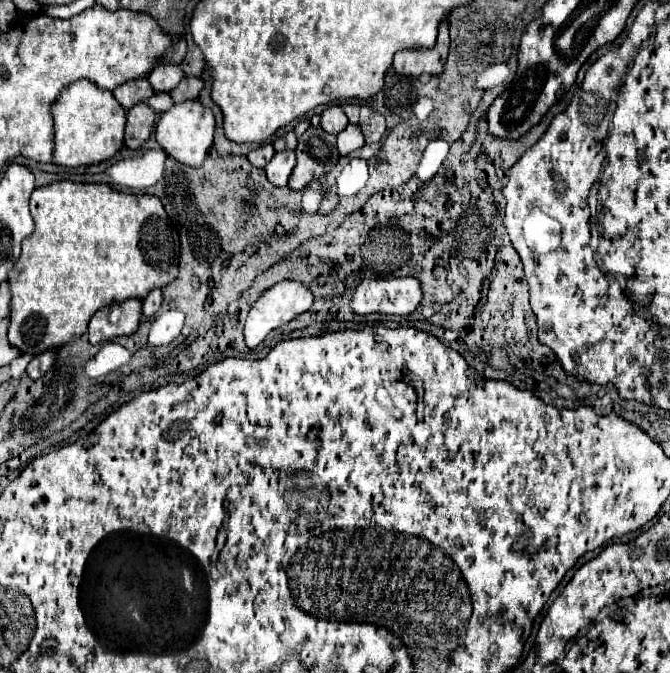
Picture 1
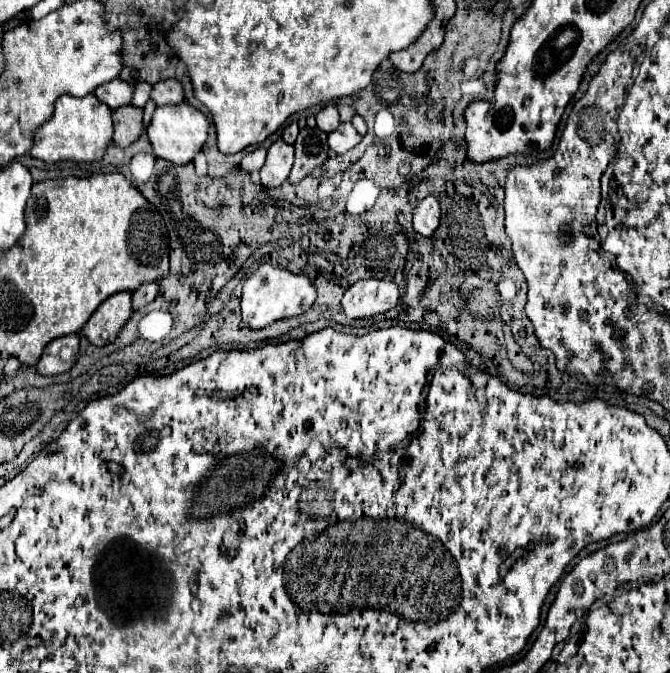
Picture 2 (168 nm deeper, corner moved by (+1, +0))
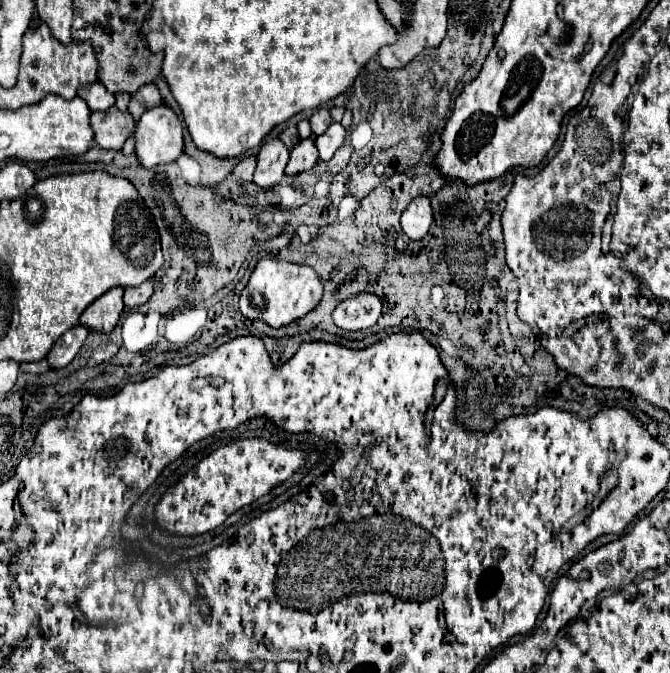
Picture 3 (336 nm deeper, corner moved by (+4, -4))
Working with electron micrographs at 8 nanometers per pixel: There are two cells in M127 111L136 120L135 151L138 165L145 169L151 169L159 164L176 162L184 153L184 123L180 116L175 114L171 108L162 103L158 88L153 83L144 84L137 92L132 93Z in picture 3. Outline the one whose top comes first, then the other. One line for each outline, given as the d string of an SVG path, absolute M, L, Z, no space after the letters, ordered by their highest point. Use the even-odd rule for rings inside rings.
M153 83L144 84L141 88L137 89L137 92L132 93L130 96L131 99L127 111L131 113L131 117L136 121L139 121L139 117L147 110L150 110L150 108L162 104L159 90Z
M162 103L144 112L139 117L139 121L136 121L134 128L134 153L136 154L138 165L145 169L151 169L159 164L176 162L184 153L184 123L180 116L175 113L171 108Z

